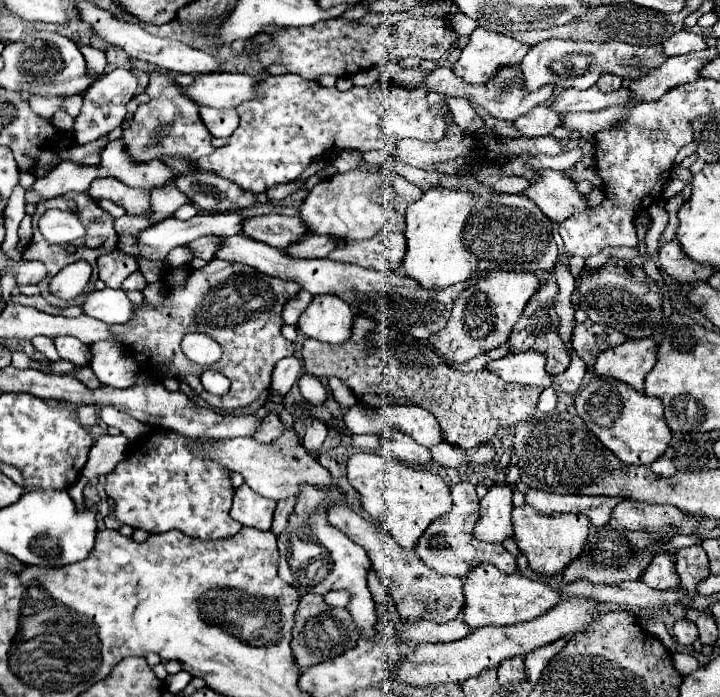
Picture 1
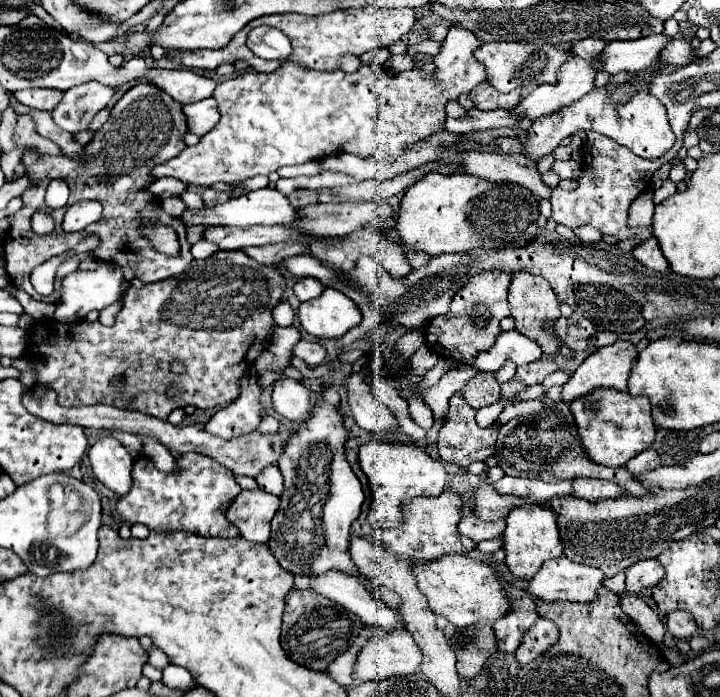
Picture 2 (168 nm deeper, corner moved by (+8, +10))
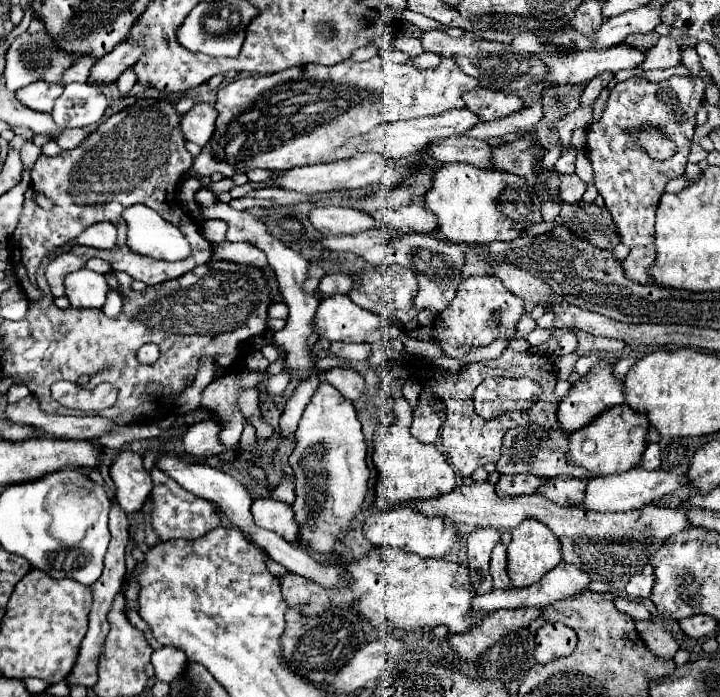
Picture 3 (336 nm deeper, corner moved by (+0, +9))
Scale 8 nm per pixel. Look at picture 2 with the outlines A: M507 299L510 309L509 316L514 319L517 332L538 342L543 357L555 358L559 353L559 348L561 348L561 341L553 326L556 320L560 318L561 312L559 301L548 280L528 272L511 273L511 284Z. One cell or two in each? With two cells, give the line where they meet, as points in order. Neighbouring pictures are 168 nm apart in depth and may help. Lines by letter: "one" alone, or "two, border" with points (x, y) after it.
A: one

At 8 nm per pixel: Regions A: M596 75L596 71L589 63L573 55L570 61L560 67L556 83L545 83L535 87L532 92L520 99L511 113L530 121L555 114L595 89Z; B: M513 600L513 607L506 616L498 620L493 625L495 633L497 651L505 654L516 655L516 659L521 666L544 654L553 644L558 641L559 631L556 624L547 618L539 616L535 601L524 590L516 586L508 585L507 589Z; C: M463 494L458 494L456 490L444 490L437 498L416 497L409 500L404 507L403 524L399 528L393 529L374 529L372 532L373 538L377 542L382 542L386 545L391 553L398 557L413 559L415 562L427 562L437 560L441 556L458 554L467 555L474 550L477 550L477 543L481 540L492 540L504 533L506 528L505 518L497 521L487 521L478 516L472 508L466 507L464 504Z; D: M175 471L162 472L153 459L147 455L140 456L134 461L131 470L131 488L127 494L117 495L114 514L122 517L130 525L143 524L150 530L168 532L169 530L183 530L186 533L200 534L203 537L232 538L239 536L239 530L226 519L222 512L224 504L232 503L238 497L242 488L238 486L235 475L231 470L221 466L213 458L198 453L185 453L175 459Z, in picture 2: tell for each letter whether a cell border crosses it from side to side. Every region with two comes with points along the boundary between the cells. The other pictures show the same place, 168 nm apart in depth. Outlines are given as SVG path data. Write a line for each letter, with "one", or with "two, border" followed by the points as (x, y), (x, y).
A: one
B: two, border (540, 616), (525, 632), (515, 649), (515, 654)
C: two, border (466, 508), (461, 513), (457, 529), (463, 535), (477, 542)
D: one

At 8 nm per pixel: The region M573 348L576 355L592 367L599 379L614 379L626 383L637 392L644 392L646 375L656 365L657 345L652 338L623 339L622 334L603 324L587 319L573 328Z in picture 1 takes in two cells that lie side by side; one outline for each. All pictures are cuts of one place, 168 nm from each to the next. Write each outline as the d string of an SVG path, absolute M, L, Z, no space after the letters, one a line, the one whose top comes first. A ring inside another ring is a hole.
M587 319L582 324L575 323L572 341L576 355L586 367L593 367L601 352L623 344L625 339L614 329Z
M652 338L625 339L623 344L600 353L592 367L594 375L598 376L599 379L618 380L628 384L637 392L644 392L646 375L656 365L657 347Z

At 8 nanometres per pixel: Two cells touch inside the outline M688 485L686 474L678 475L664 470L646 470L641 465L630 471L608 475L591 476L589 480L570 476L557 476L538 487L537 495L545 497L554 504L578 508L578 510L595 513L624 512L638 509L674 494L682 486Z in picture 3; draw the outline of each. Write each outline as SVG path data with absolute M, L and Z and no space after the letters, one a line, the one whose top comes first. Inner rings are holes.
M641 465L633 467L630 471L608 475L591 476L587 480L586 494L581 503L570 503L569 508L592 511L595 513L624 512L638 509L674 494L682 486L688 485L686 474L678 475L664 470L646 470Z
M557 476L538 487L537 495L545 497L554 504L569 506L581 503L586 494L587 479L570 476Z

